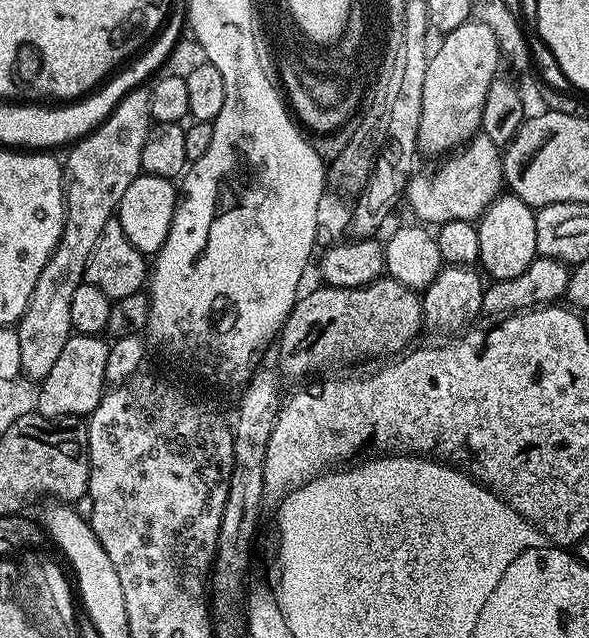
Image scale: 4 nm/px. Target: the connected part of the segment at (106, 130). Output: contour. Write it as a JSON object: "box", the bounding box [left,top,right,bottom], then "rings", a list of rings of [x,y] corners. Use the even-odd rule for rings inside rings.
{"box":[17,88,153,380],"rings":[[[147,88],[131,90],[117,103],[111,114],[98,127],[90,134],[84,135],[67,150],[72,149],[68,152],[67,158],[65,157],[67,219],[63,222],[63,235],[49,264],[45,264],[45,268],[41,268],[41,276],[37,276],[37,288],[33,288],[33,296],[29,296],[29,304],[17,323],[21,340],[21,364],[23,365],[23,374],[28,379],[42,380],[45,376],[49,376],[53,363],[65,348],[65,340],[69,340],[72,336],[69,311],[71,311],[73,292],[77,292],[77,288],[85,281],[83,273],[97,240],[101,240],[101,228],[105,228],[105,224],[109,224],[109,220],[116,217],[121,204],[121,196],[125,196],[129,184],[133,184],[133,180],[138,178],[141,173],[141,148],[145,148],[145,140],[153,125],[153,119],[149,112],[150,95],[151,91]]]}

